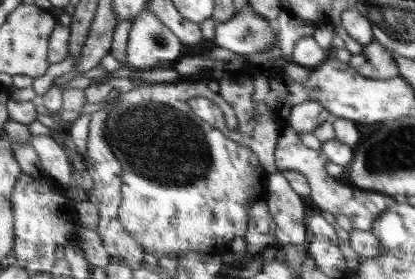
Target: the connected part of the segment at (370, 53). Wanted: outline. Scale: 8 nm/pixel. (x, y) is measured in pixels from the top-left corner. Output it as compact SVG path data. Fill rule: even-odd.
M376 40L363 47L359 55L354 55L349 64L353 65L357 73L365 77L387 80L399 77L399 69L394 61L395 53L381 46Z

